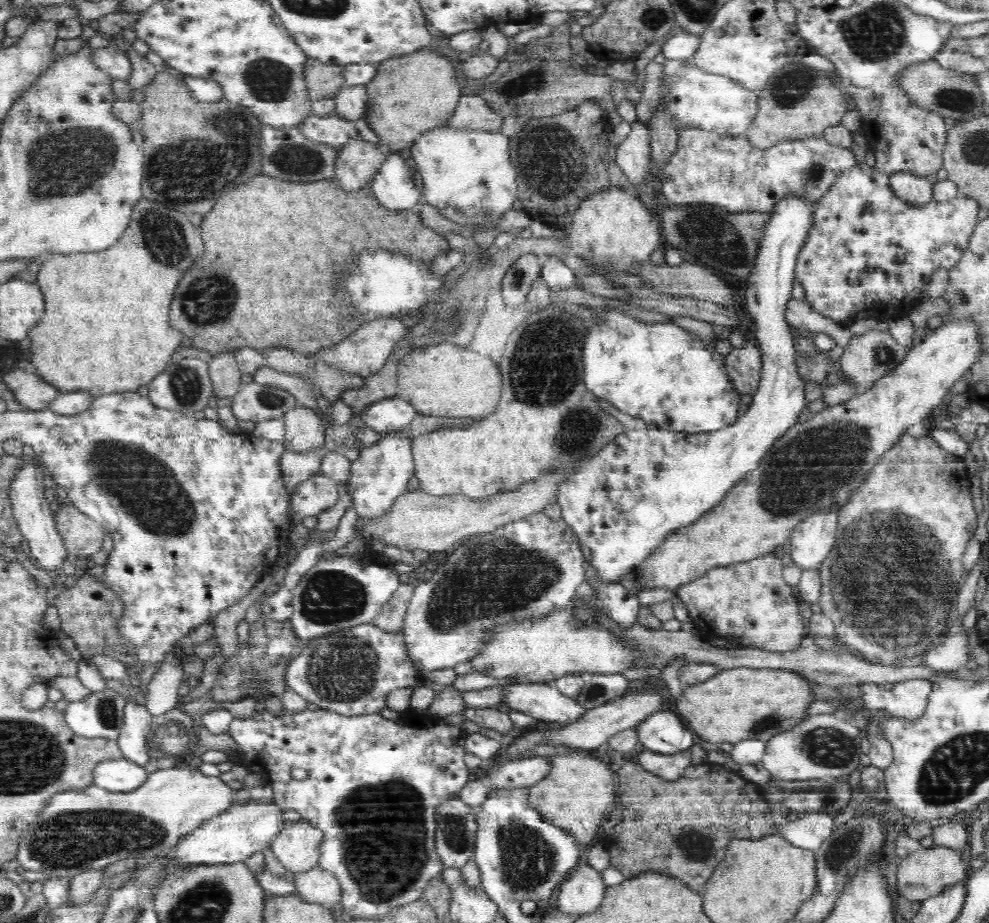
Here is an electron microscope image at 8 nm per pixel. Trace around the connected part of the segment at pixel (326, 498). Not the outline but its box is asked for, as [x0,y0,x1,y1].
[290,474,340,525]

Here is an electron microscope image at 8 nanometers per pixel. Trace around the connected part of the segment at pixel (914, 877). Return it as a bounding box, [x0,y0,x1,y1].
[897,845,970,901]

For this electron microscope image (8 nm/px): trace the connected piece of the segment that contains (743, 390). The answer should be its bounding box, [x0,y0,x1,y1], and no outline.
[724,341,763,396]

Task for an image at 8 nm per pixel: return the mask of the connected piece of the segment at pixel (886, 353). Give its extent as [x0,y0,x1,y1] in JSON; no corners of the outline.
[837,330,908,390]

